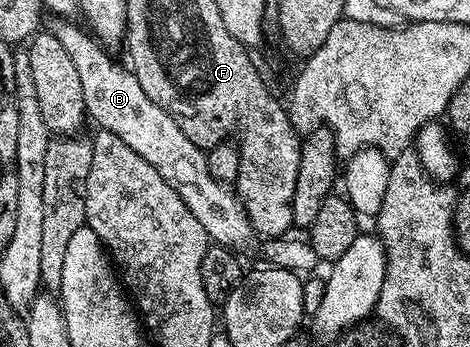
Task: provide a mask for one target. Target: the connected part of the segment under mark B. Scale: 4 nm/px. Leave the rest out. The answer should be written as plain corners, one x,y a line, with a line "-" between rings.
61,21
57,24
53,32
67,55
74,60
88,120
94,121
100,131
119,135
135,155
147,159
147,163
151,163
151,167
155,167
155,171
159,171
159,175
177,192
179,199
183,199
191,215
203,223
203,231
207,231
214,246
232,251
247,248
255,240
255,234
245,208
229,185
221,185
212,179
206,150
191,143
191,139
179,131
179,123
175,123
175,119
171,119
171,115
167,115
167,111
157,103
151,102
133,71
128,66
120,67
114,63
112,56
88,32
71,25
73,23

